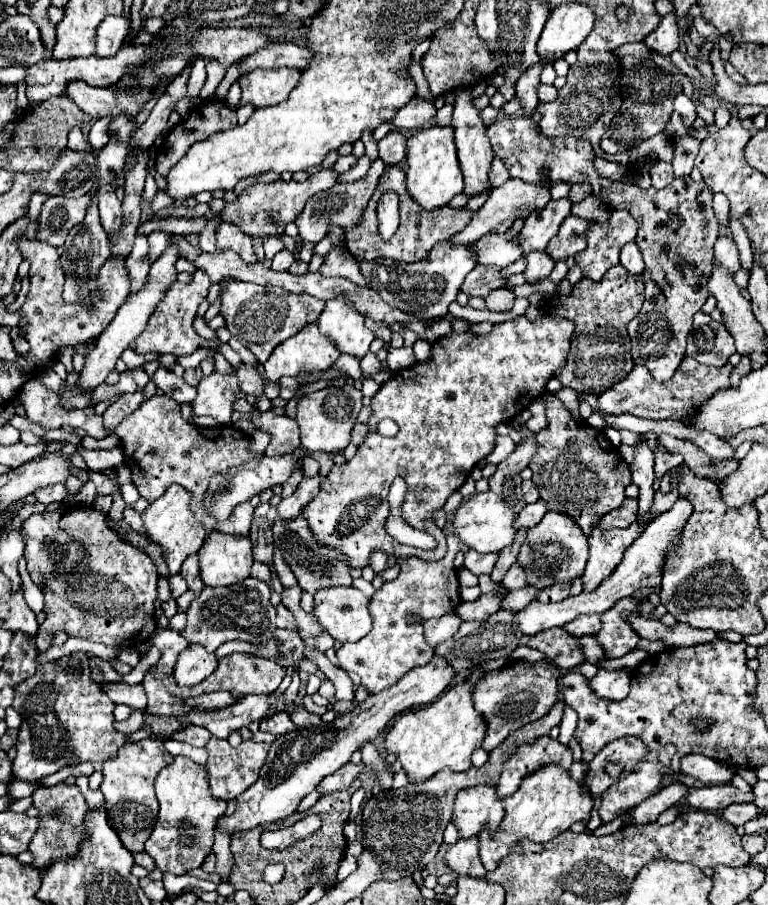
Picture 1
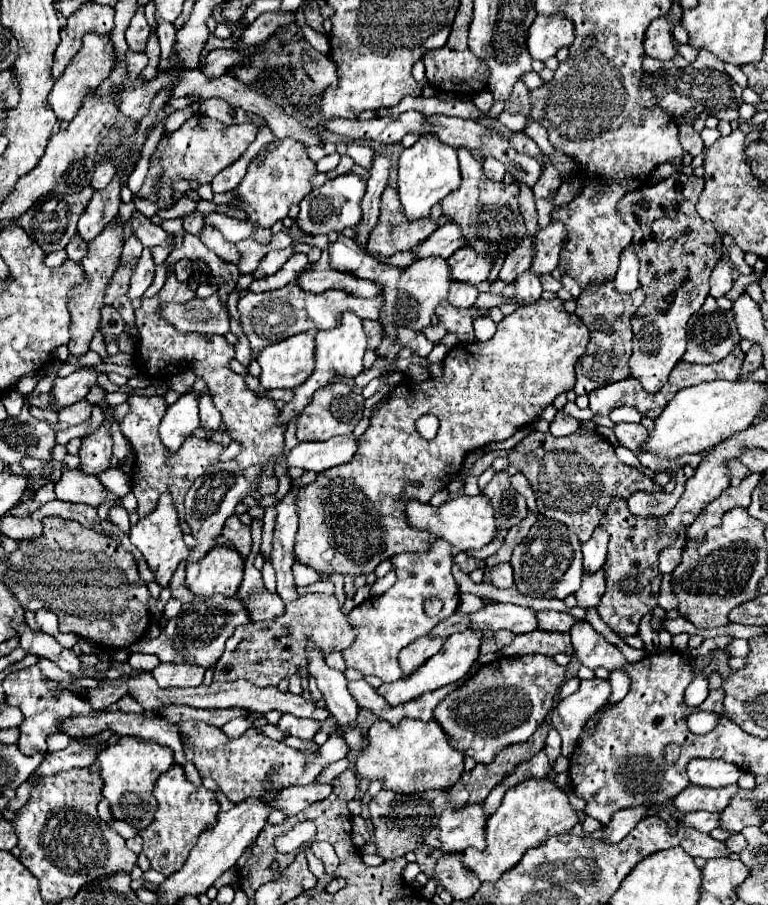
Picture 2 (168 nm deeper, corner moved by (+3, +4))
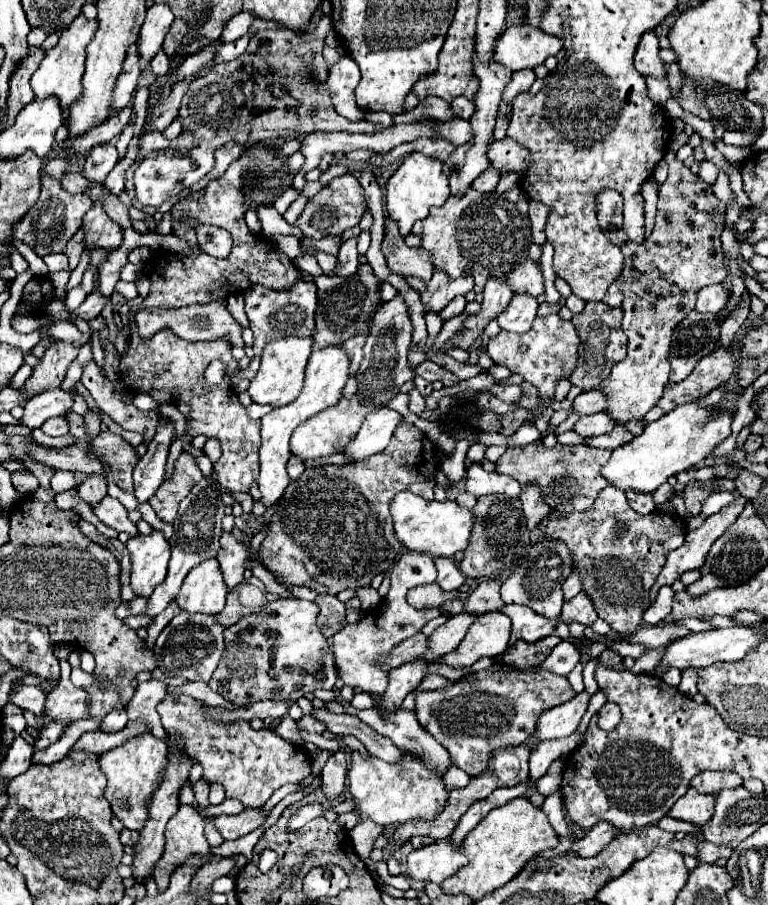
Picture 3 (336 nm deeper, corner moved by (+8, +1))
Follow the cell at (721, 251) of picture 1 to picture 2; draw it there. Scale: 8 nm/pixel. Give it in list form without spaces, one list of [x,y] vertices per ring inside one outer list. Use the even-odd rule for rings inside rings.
[[[723,254],[721,262],[711,272],[711,292],[709,292],[709,296],[721,298],[731,290],[731,286],[733,286],[733,268],[731,268],[727,254]]]

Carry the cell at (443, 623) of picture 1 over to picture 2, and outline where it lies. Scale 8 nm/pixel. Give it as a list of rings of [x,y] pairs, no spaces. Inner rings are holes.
[[[421,636],[419,640],[411,642],[409,646],[405,646],[399,654],[399,666],[403,670],[403,678],[409,678],[409,674],[413,674],[419,666],[423,666],[431,656],[435,656],[441,646],[443,646],[443,638],[429,638],[429,636]]]

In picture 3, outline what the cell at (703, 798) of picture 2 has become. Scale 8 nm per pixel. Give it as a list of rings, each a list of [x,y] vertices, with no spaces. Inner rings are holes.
[[[690,787],[686,795],[682,795],[672,805],[668,815],[694,825],[704,825],[714,815],[714,801],[716,801],[716,795],[704,795],[704,793],[698,793],[694,787]]]

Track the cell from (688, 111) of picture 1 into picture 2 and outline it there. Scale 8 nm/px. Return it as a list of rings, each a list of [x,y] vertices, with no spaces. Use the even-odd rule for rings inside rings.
[[[691,124],[679,126],[679,136],[681,136],[681,146],[683,146],[683,150],[685,150],[687,154],[697,156],[697,154],[703,152],[703,148],[705,148],[705,146],[703,146],[703,140],[699,138],[699,134],[693,130]]]

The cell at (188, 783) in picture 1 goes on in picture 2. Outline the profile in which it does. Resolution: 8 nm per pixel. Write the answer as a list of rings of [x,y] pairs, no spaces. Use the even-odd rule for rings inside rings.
[[[177,764],[169,772],[161,774],[161,778],[157,780],[155,798],[159,804],[155,820],[145,830],[141,830],[143,854],[149,858],[153,870],[161,872],[163,876],[171,876],[185,864],[191,848],[197,844],[201,830],[217,822],[219,804],[215,800],[215,792],[209,792],[203,786],[197,788],[187,782],[185,772]]]

